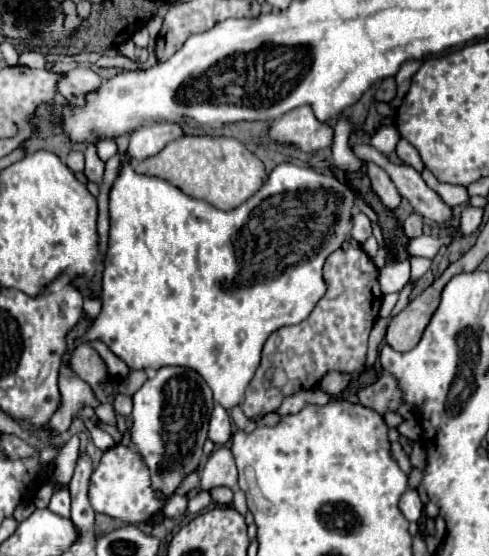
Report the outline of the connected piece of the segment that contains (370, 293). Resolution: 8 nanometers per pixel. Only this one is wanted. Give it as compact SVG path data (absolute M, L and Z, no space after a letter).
M344 242L340 250L328 256L328 262L324 264L324 282L326 292L312 314L300 324L276 330L266 340L262 364L248 384L246 400L242 402L248 418L278 410L280 402L298 390L314 390L326 372L350 374L364 368L368 336L382 304L378 268L362 246L356 248L350 242Z

